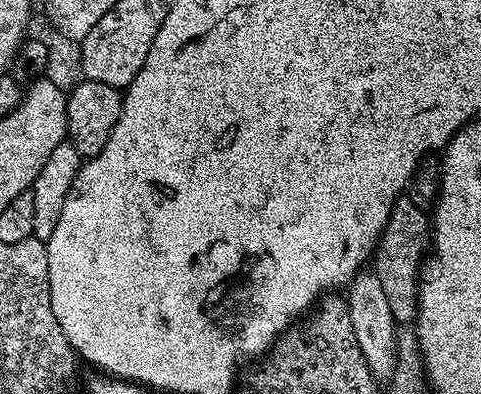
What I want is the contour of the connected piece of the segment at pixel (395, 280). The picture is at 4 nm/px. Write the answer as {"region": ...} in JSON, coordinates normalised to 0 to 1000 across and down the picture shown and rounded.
{"region":[[[842,495],[825,503],[788,619],[780,624],[775,688],[784,708],[792,708],[800,759],[809,759],[809,789],[817,789],[817,810],[832,825],[854,825],[871,802],[871,706],[898,612],[892,551],[881,530]]]}

